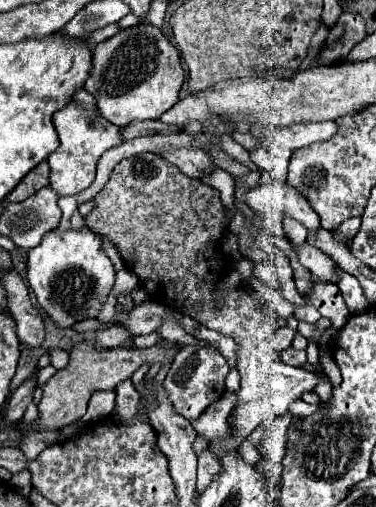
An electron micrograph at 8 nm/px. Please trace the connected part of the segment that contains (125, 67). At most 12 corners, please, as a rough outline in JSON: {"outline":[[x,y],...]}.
{"outline":[[160,28],[94,46],[84,90],[116,126],[160,118],[184,70]]}

